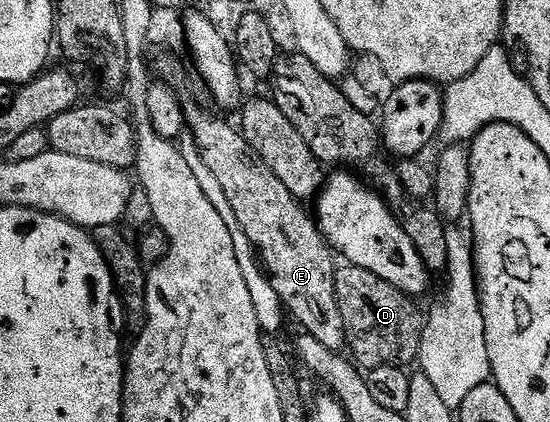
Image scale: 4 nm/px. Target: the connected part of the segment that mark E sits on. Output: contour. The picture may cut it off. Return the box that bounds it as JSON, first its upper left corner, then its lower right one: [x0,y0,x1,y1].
[184,99,346,350]

